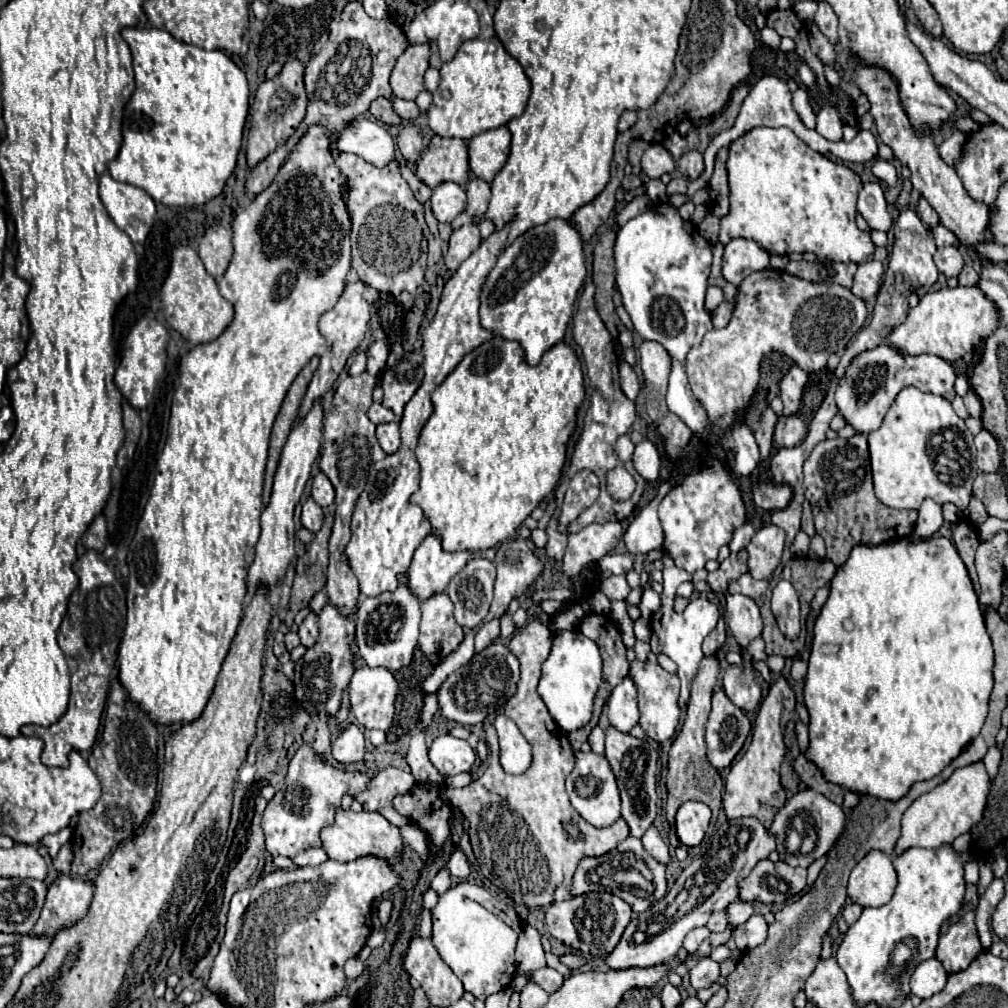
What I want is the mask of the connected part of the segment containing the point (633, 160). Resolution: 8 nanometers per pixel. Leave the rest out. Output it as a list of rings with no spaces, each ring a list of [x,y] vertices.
[[[632,140],[630,142],[630,152],[628,152],[628,160],[632,164],[632,170],[634,174],[640,174],[640,158],[644,154],[644,150],[648,148],[650,144],[648,142],[642,142],[642,140]]]

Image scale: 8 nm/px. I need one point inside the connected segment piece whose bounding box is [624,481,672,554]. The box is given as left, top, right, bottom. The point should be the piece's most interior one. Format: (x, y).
(644, 534)

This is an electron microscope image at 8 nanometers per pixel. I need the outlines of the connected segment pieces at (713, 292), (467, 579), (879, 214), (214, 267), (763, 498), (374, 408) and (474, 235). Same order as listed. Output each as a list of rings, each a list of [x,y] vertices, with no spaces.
[[[712,286],[712,288],[708,288],[708,292],[706,292],[706,310],[708,312],[712,312],[720,302],[724,300],[724,292],[720,290],[720,288],[716,288],[716,286]]]
[[[476,556],[458,572],[446,592],[454,602],[454,618],[462,628],[476,628],[488,614],[496,568],[490,560]]]
[[[870,182],[862,186],[860,196],[858,196],[858,212],[866,218],[872,230],[886,232],[892,226],[892,218],[886,210],[884,192],[878,182]]]
[[[220,224],[208,228],[198,246],[198,254],[200,254],[206,270],[216,280],[222,278],[226,266],[230,264],[232,252],[234,252],[232,250],[232,232],[222,228]]]
[[[758,486],[758,490],[754,492],[754,502],[764,510],[782,510],[788,506],[790,494],[792,492],[788,486]]]
[[[372,404],[370,410],[368,410],[368,418],[374,422],[374,424],[382,424],[382,422],[396,422],[396,416],[390,408],[382,406],[382,404]]]
[[[476,224],[462,226],[460,230],[454,230],[450,236],[450,248],[444,256],[444,264],[448,270],[456,270],[478,246],[480,246],[480,230]]]

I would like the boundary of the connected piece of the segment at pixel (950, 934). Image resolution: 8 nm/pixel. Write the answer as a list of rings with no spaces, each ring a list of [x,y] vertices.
[[[966,912],[958,922],[954,922],[944,936],[940,936],[936,958],[944,964],[944,968],[952,972],[966,970],[972,958],[980,954],[982,946],[976,932],[976,922],[972,928],[972,912]]]

